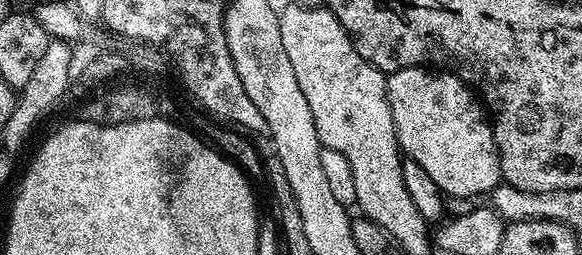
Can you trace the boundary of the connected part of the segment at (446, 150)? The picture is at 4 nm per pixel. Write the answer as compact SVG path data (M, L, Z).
M414 65L386 74L387 102L393 115L399 148L410 160L416 161L433 179L439 192L447 197L474 197L490 194L501 184L499 149L495 146L495 130L480 98L450 71Z

